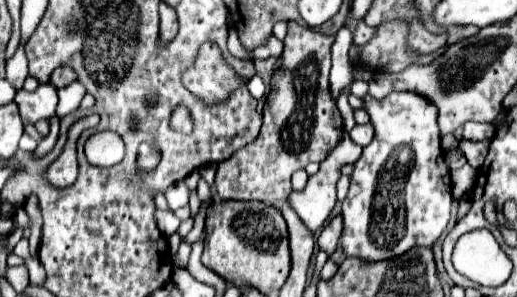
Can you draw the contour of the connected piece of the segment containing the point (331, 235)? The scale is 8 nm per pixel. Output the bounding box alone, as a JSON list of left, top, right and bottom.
[317,216,343,254]

